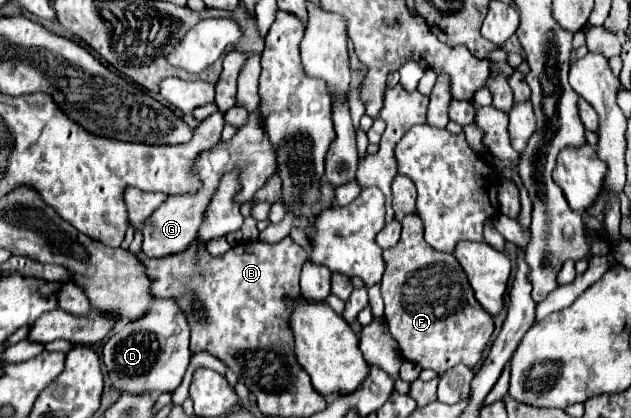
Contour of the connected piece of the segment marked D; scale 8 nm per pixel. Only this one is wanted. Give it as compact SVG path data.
M157 299L151 303L145 317L127 323L103 345L103 363L113 387L133 395L151 393L157 397L161 393L173 393L187 371L189 359L191 351L187 315L183 315L179 305L171 299Z

